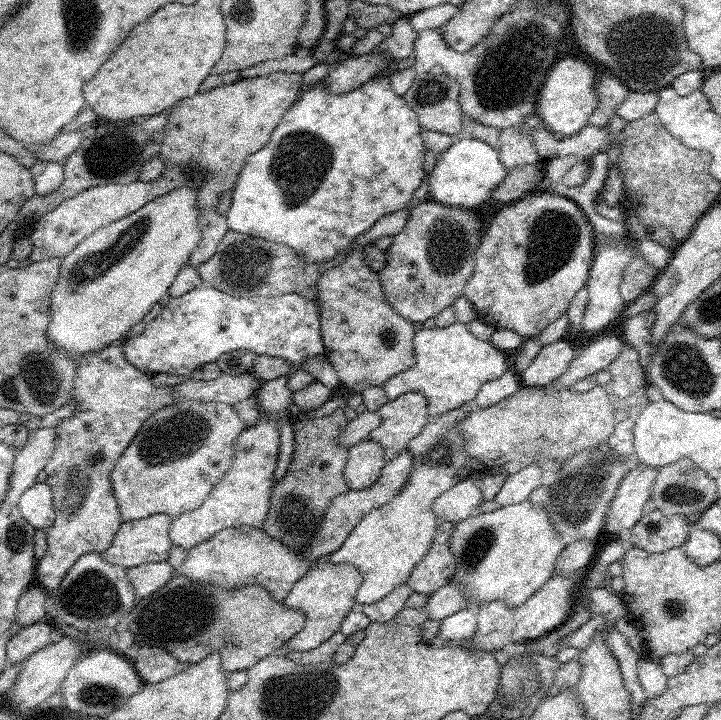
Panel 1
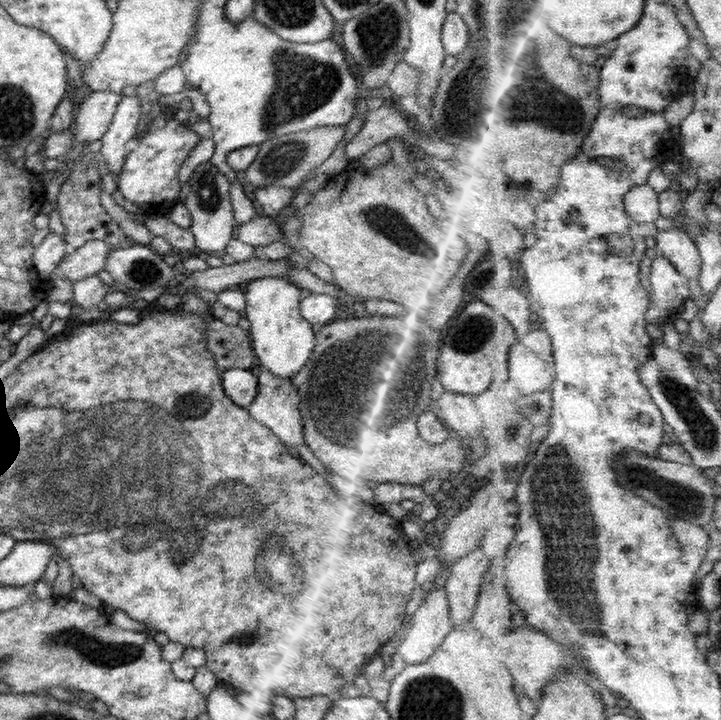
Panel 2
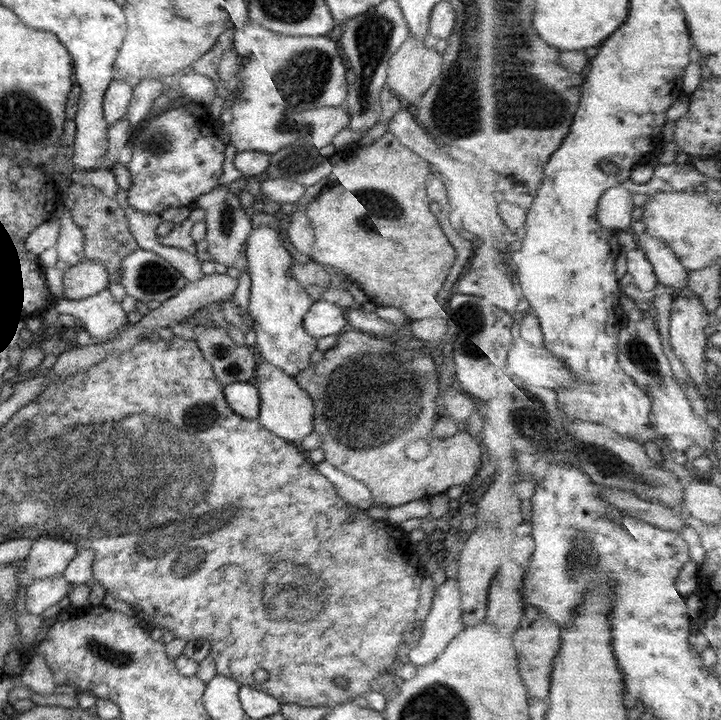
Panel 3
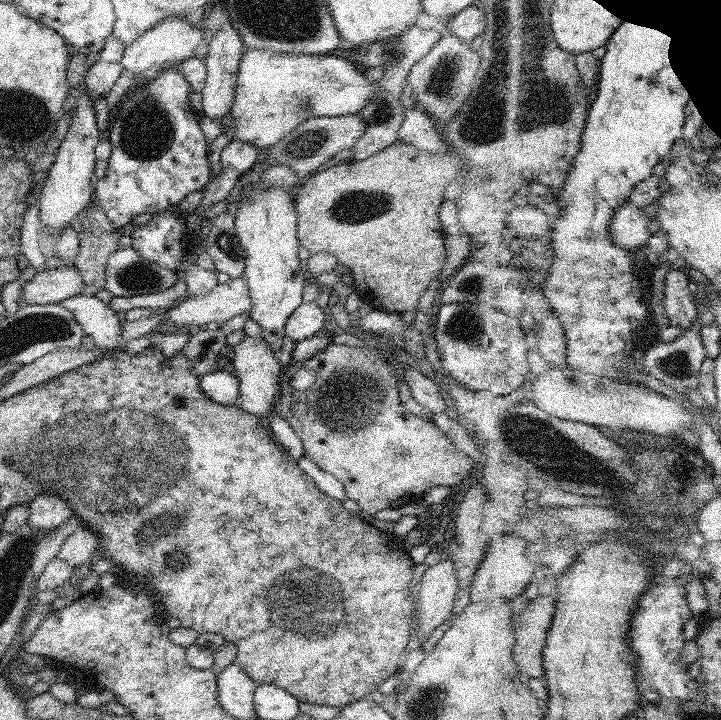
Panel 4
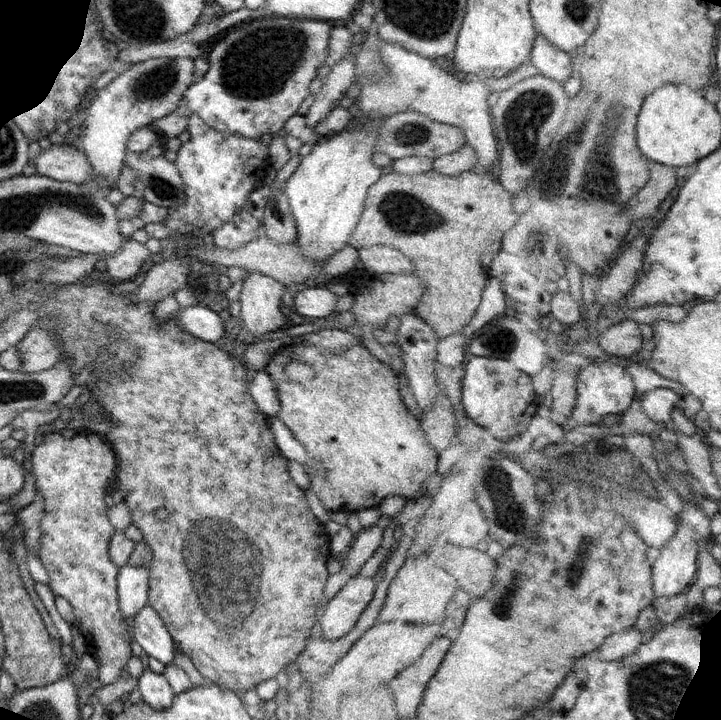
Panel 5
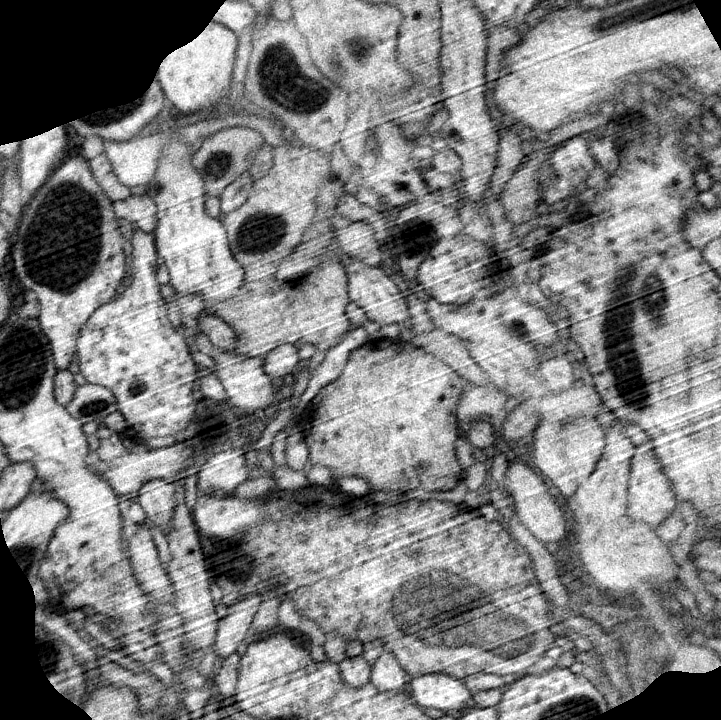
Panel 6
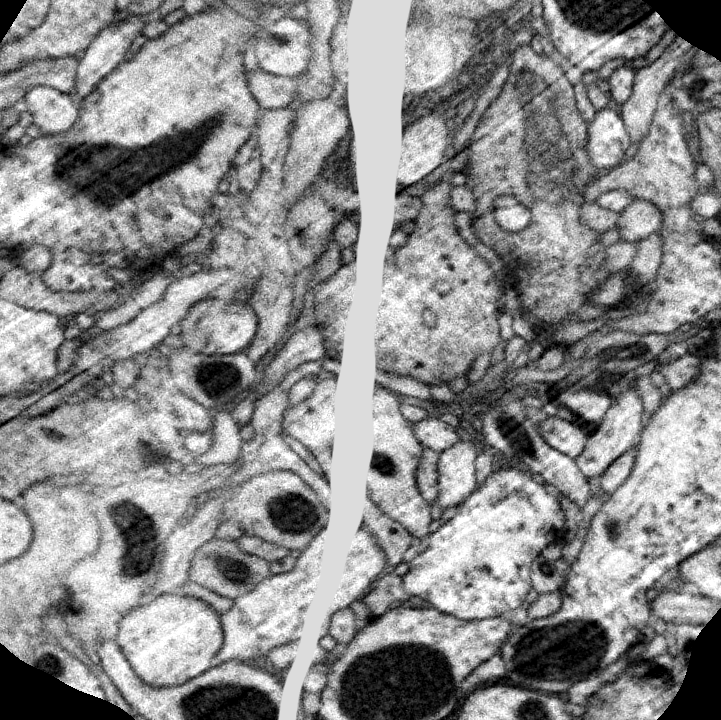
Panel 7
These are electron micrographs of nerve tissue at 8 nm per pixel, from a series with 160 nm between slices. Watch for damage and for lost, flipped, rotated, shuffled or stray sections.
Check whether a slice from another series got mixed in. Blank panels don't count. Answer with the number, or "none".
1

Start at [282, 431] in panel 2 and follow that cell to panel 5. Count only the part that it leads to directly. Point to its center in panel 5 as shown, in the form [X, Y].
[259, 301]

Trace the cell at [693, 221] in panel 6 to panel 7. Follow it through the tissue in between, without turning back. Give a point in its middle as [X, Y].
[53, 111]

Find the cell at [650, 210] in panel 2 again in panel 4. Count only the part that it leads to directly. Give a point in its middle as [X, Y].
[630, 229]

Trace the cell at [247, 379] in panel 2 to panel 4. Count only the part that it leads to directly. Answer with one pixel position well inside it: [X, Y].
[221, 388]

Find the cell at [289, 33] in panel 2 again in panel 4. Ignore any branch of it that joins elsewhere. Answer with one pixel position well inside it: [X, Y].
[275, 11]

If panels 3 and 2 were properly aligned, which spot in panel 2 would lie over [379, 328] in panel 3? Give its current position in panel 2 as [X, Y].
[366, 321]

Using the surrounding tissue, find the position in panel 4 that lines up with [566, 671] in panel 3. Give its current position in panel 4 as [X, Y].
[559, 663]

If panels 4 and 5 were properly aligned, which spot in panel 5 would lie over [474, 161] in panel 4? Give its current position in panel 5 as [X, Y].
[528, 223]

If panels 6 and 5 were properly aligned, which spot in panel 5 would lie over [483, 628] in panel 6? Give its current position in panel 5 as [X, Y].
[231, 631]

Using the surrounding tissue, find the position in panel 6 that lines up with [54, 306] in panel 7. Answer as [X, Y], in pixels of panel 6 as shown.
[544, 136]

